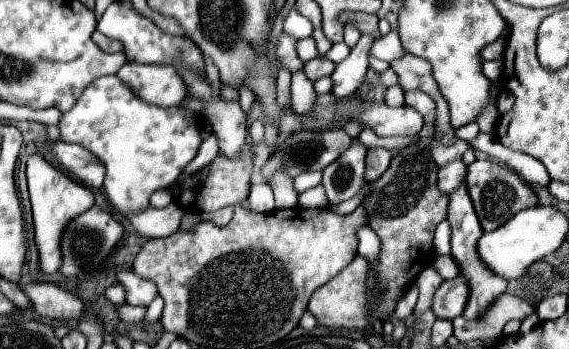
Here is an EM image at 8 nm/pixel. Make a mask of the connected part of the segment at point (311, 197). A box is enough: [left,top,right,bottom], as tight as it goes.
[300,184,328,208]

